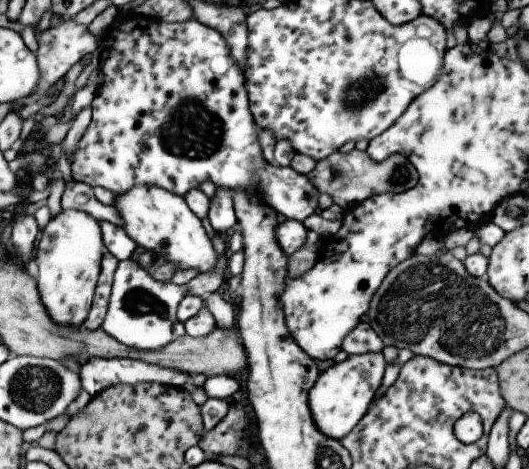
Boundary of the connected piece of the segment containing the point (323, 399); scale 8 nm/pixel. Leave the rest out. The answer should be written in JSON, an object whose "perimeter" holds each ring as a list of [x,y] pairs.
{"perimeter":[[[382,351],[353,354],[343,362],[335,362],[319,375],[315,385],[310,389],[308,402],[315,425],[321,433],[340,441],[356,427],[375,400],[386,365]]]}

